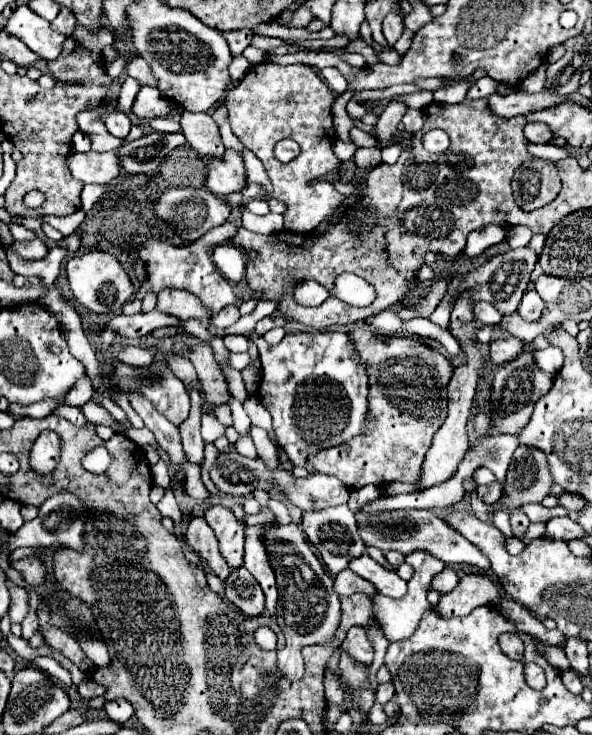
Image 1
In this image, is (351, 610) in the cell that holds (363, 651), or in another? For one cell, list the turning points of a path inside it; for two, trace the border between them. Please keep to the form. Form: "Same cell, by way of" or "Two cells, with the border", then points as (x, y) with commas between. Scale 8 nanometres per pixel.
Two cells, with the border (340, 644), (344, 642), (347, 632), (352, 627), (367, 626)

